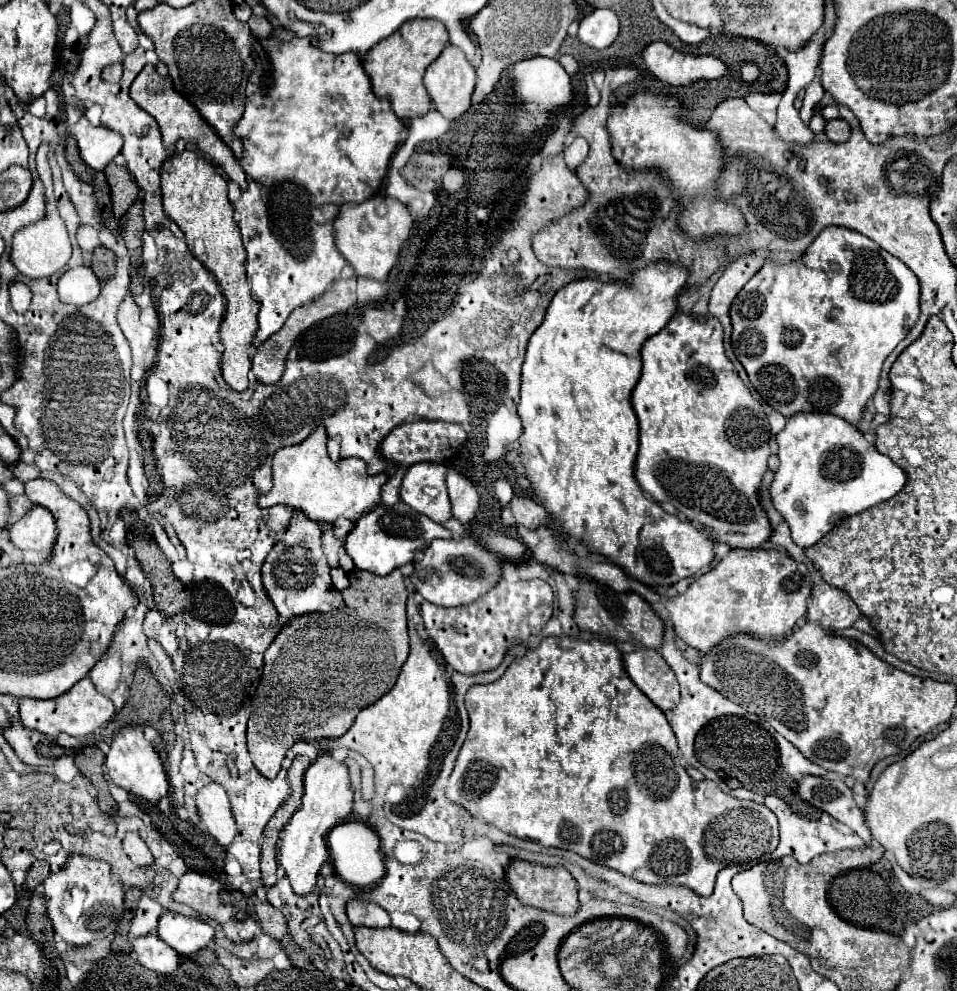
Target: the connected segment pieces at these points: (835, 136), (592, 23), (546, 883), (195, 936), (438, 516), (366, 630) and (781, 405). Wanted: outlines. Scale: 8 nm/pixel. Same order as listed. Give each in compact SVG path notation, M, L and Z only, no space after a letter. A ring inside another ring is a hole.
M834 119L826 123L826 135L834 143L844 143L850 137L850 125L844 119Z
M596 9L580 21L578 39L592 49L606 49L618 37L618 15L612 9Z
M514 859L506 869L506 881L524 905L530 905L542 911L552 911L558 915L574 915L578 911L578 905L580 905L578 887L574 877L564 867L542 867L536 863Z
M168 911L160 917L158 937L178 955L190 957L208 945L208 941L214 937L214 929L200 919Z
M416 463L402 481L400 497L414 511L430 517L434 523L446 523L452 517L448 491L446 491L446 467L440 463ZM424 487L438 489L436 495L424 491Z
M318 613L294 617L266 649L262 677L252 697L248 751L254 767L268 779L274 779L280 771L280 761L296 741L342 737L352 727L358 711L380 699L380 683L388 683L388 675L374 675L372 621L318 621Z
M826 227L816 239L814 243L806 249L802 263L790 263L790 265L776 265L776 263L764 263L764 267L756 273L756 277L752 277L742 293L738 293L738 297L734 299L730 317L732 317L732 325L734 325L734 333L732 333L732 345L736 351L736 357L740 359L740 363L744 365L750 383L754 385L754 389L762 395L762 399L778 413L782 413L784 417L792 417L798 411L826 411L832 415L838 415L842 419L846 419L848 423L856 425L862 417L862 411L866 407L866 401L876 393L878 389L878 379L880 379L880 369L884 359L894 351L894 347L908 335L910 327L916 323L920 315L920 285L916 275L902 265L902 261L898 261L896 257L892 257L890 253L886 253L884 249L880 249L872 239L850 231L846 227Z

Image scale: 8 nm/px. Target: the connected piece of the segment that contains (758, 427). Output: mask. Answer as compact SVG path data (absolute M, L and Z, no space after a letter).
M674 315L668 325L648 337L642 345L642 377L632 393L632 405L636 409L636 417L639 423L639 449L636 458L636 479L640 483L640 487L646 489L654 489L656 491L656 499L658 503L672 503L682 515L686 515L688 521L696 521L702 527L706 527L708 531L712 531L716 541L732 541L732 543L742 543L742 549L758 549L764 541L770 539L772 529L770 529L770 521L758 501L758 485L762 481L764 471L768 469L768 457L772 455L770 451L770 433L764 425L764 413L762 413L762 405L750 395L748 387L742 383L742 379L738 377L738 371L734 369L732 361L726 357L724 353L724 345L722 345L722 325L718 325L718 321L708 319L704 323L700 323L698 319L690 317L690 315Z

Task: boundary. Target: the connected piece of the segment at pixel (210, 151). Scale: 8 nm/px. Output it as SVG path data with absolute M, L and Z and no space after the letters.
M148 65L146 69L142 69L142 73L130 85L130 99L140 109L144 109L148 115L152 115L156 119L162 139L168 145L176 145L176 141L180 141L180 139L186 141L188 145L194 145L198 151L202 151L202 155L206 155L206 159L210 159L214 165L218 165L222 169L226 179L238 183L240 189L246 191L248 181L246 181L246 173L244 173L240 161L234 157L234 153L228 149L228 145L222 145L222 141L218 141L218 137L214 137L214 129L208 129L208 125L202 121L202 117L198 117L198 113L194 113L194 109L190 109L190 103L184 97L178 97L174 93L172 81L168 75L164 77L156 71L156 67Z

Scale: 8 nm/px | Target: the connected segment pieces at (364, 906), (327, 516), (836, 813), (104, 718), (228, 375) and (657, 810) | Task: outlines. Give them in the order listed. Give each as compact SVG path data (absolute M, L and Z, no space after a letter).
M350 901L348 919L354 927L372 927L372 929L390 927L390 915L380 905L374 903Z
M318 427L306 441L300 445L278 449L272 461L272 481L274 487L268 493L258 497L258 505L288 505L296 511L302 511L314 521L334 523L338 517L356 521L370 507L380 503L380 489L386 483L386 475L366 475L366 465L362 459L342 459L332 461L326 453L326 429Z
M804 775L798 783L798 795L812 807L826 811L836 821L848 825L858 837L862 837L866 847L870 847L872 837L862 821L862 809L856 805L852 789L842 779Z
M88 677L80 679L66 695L40 701L40 699L20 699L20 721L28 729L36 729L48 737L58 737L60 733L72 735L72 737L84 737L88 733L94 733L98 727L108 723L114 715L114 705L108 697L96 691L92 681Z
M188 149L170 157L162 167L164 213L184 231L188 249L214 273L226 297L226 317L220 327L220 341L224 345L222 377L234 391L244 391L250 385L250 347L258 329L258 303L252 299L250 285L246 281L246 251L238 223L234 221L234 207L228 199L226 185L224 175L220 175L212 163L200 159Z
M546 637L536 649L528 649L522 659L516 659L506 673L490 685L474 685L466 693L466 709L470 713L470 731L456 759L456 767L446 785L446 797L466 809L472 817L482 819L504 833L510 833L520 839L536 841L542 847L562 847L574 851L590 861L606 865L620 871L626 877L632 877L646 885L680 885L692 889L696 895L708 897L714 891L714 881L720 869L730 865L742 865L750 861L760 861L764 855L770 855L778 845L778 821L766 805L754 801L742 801L720 791L712 781L692 781L686 769L680 765L676 735L666 719L666 715L632 683L624 665L622 653L610 641L584 641L568 637Z

